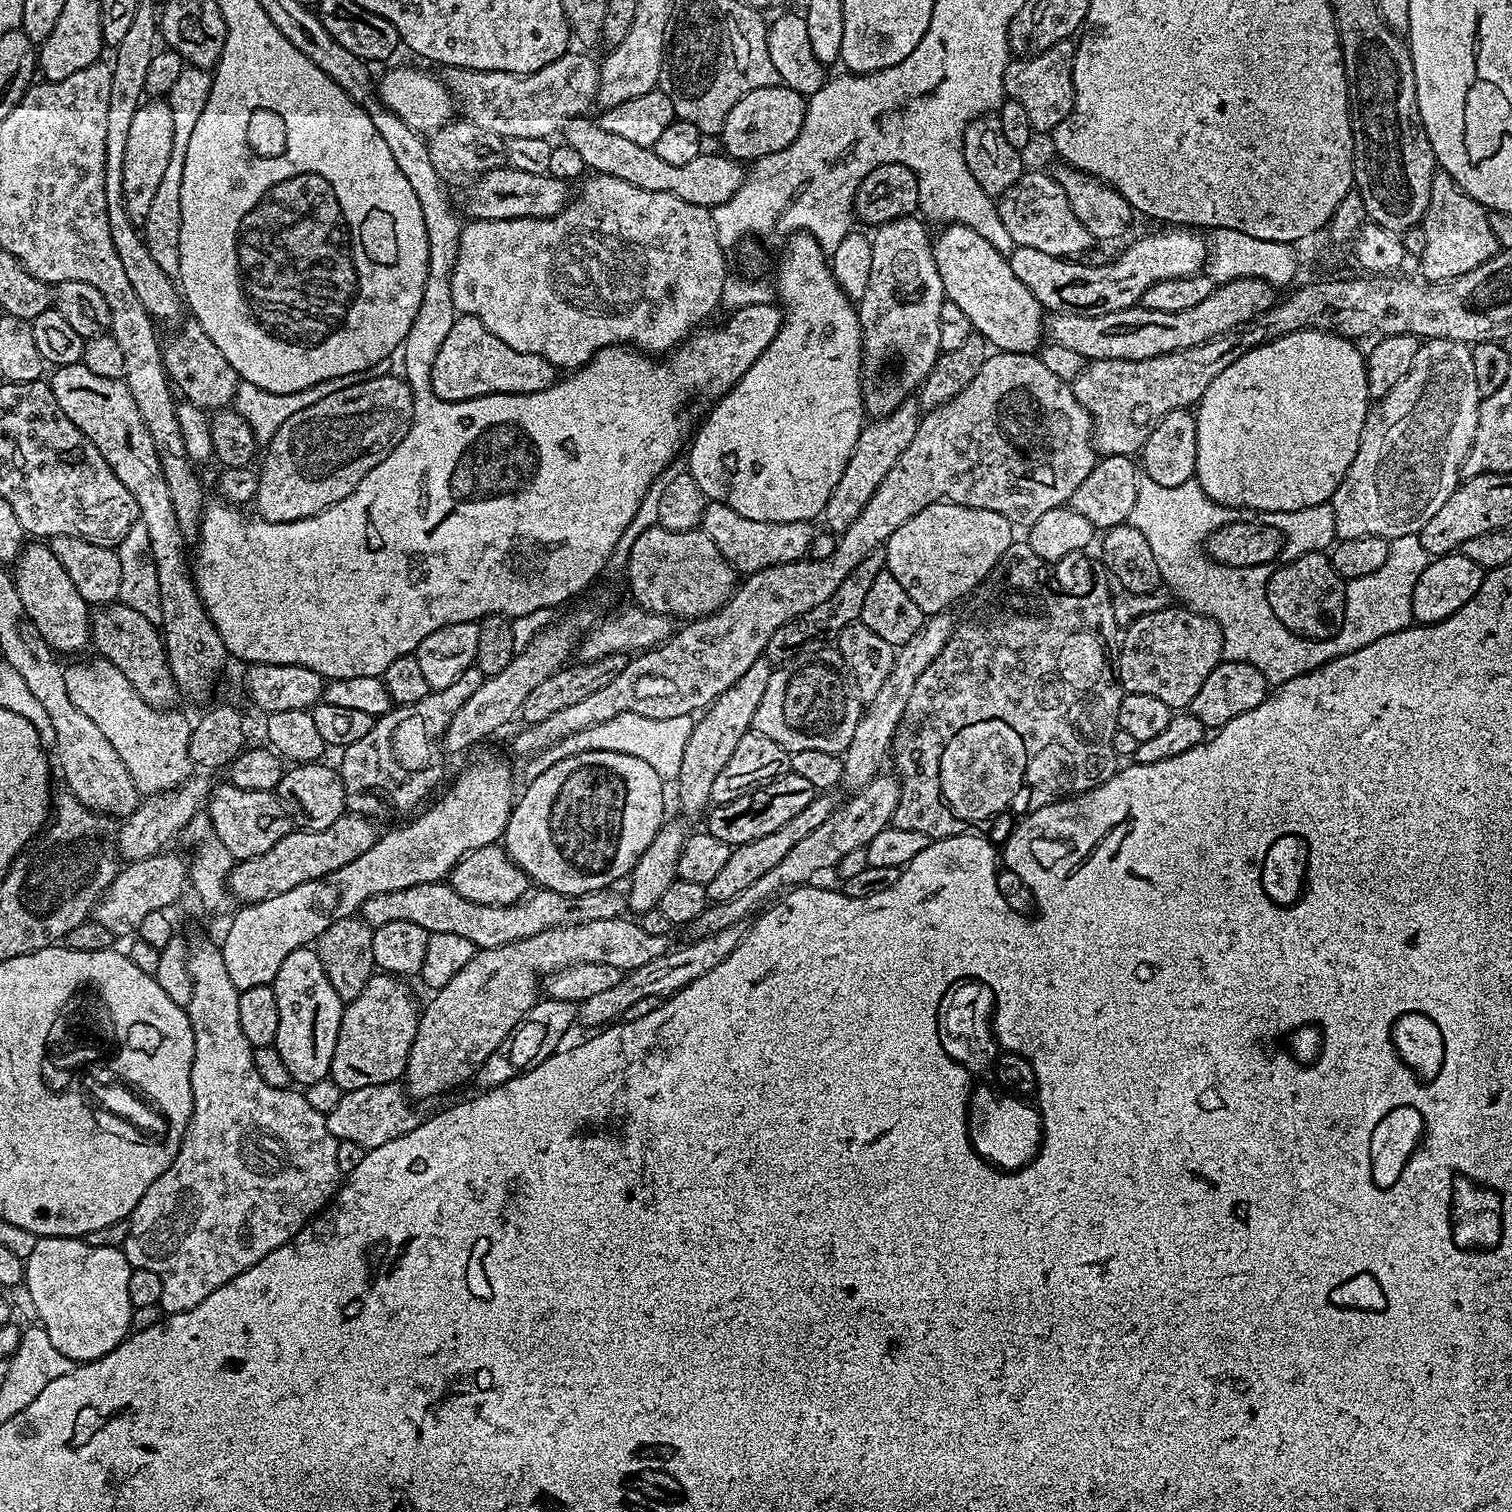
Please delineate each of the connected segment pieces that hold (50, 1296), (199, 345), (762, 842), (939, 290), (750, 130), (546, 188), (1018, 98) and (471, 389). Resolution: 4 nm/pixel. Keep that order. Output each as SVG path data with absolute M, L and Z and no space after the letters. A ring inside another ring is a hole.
M41 1236L34 1254L24 1265L24 1283L38 1306L38 1324L49 1335L55 1350L75 1362L97 1360L114 1350L129 1335L134 1324L134 1309L130 1302L132 1265L118 1248L90 1246L87 1239L70 1236Z
M195 318L185 319L179 325L180 329L169 338L168 344L163 345L164 370L168 373L169 381L178 389L185 401L205 410L219 410L229 407L235 401L236 387L241 378L226 362L226 354L210 342L210 334L202 330L202 326ZM184 324L184 325L183 325ZM180 387L180 388L179 388Z
M816 795L810 802L810 806L806 806L806 810L802 810L802 814L794 814L794 818L790 818L790 822L778 826L778 830L774 830L774 834L766 834L766 838L754 838L754 842L735 845L730 859L722 865L722 870L717 876L706 885L709 901L719 902L734 898L734 894L746 890L746 886L750 886L758 878L762 878L762 874L774 870L774 866L778 866L778 862L782 862L782 858L786 858L786 854L792 847L798 846L798 842L802 842L802 838L814 834L814 830L818 830L818 826L822 826L822 822L831 818L838 804L828 796L831 795Z
M913 214L879 225L873 231L876 233L871 233L870 236L873 248L870 278L865 294L858 301L858 311L862 338L860 389L865 413L872 418L898 410L900 403L909 399L924 383L941 354L938 342L938 313L942 310L942 302L946 297L942 274L938 274L938 266L932 253L934 240L931 235L928 237L927 227L929 228L929 225L919 215Z
M781 83L762 90L750 90L750 94L726 114L726 122L718 133L718 139L724 143L723 151L741 162L754 162L766 154L781 152L798 138L804 125L805 109L805 97Z
M507 166L495 168L489 172L481 172L471 181L472 189L468 192L464 204L468 207L468 216L473 220L517 220L518 218L551 218L564 209L570 199L569 181L559 180L553 176L542 174L526 174L523 170L514 170Z
M1071 39L1050 46L1037 56L1012 58L1002 68L1002 92L1005 97L1020 103L1030 117L1033 133L1051 134L1072 112L1074 106L1074 84L1072 82L1072 59L1076 56L1076 45Z
M457 315L450 334L446 334L446 342L442 342L442 350L438 350L438 358L434 358L432 393L451 401L469 400L499 392L530 394L547 390L557 379L556 365L546 362L546 358L513 350L506 346L506 342L502 342L502 338L494 338L494 334L490 334L490 330L486 330L478 318Z

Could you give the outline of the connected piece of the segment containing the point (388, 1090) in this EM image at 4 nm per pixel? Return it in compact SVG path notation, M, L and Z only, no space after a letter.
M403 1083L362 1086L362 1090L337 1095L334 1110L325 1115L325 1122L336 1140L358 1142L358 1146L367 1150L382 1146L402 1134L410 1134L410 1130L414 1130L422 1119L421 1113L416 1113L412 1107L413 1101Z

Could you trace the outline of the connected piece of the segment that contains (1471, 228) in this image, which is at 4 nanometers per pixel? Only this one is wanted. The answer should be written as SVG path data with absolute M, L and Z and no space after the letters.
M1443 170L1435 172L1430 182L1430 202L1422 221L1424 245L1420 248L1420 272L1424 276L1421 277L1428 282L1453 280L1496 255L1498 245L1490 230L1488 214L1488 209L1470 198L1450 174Z

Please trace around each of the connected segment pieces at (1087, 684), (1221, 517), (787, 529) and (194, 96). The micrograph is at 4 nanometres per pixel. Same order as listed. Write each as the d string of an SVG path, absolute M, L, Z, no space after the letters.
M1027 542L1012 543L999 564L996 565L996 577L991 581L991 584L993 583L992 597L989 598L988 604L982 605L977 610L973 620L968 620L965 624L957 623L953 627L952 636L942 646L938 656L930 662L930 666L926 666L926 670L922 670L918 682L914 682L914 690L908 699L904 718L901 720L899 728L896 729L895 738L892 739L890 760L894 768L908 768L908 764L912 764L912 760L928 760L928 756L932 756L932 748L944 748L944 740L948 740L948 736L956 736L956 728L960 728L960 724L972 724L972 720L980 720L980 716L988 716L988 720L1008 720L1008 724L1012 724L1012 728L1016 728L1016 732L1020 732L1020 736L1024 736L1024 740L1036 740L1037 784L1032 796L1028 797L1029 804L1037 804L1041 808L1047 804L1053 804L1055 800L1089 792L1091 788L1106 782L1118 771L1116 746L1112 739L1118 736L1116 719L1118 718L1122 689L1113 665L1110 663L1110 658L1108 660L1104 651L1103 637L1094 636L1094 624L1050 624L1050 620L1044 620L1042 614L1038 614L1034 610L1026 610L1024 600L1020 600L1022 598L1020 592L1028 590L1030 580L1034 580L1032 570L1034 570L1034 550L1030 550Z
M1138 475L1138 496L1134 498L1134 510L1130 510L1127 523L1133 524L1146 538L1150 551L1158 561L1160 579L1165 585L1176 588L1176 596L1181 605L1193 612L1216 620L1222 630L1224 639L1223 659L1234 662L1250 662L1250 666L1258 666L1268 680L1269 685L1284 684L1290 678L1307 676L1315 668L1321 668L1334 658L1342 658L1346 654L1354 654L1354 650L1362 650L1362 646L1370 646L1370 642L1378 642L1378 638L1386 638L1386 634L1394 634L1398 630L1409 627L1413 623L1412 595L1414 586L1426 570L1430 559L1428 551L1422 546L1419 535L1399 536L1388 545L1386 562L1374 570L1374 574L1366 574L1366 578L1354 578L1347 581L1344 589L1344 617L1342 626L1330 638L1325 640L1308 640L1305 636L1294 634L1278 622L1274 610L1270 610L1268 601L1268 580L1274 571L1272 564L1258 566L1242 566L1235 568L1226 564L1217 564L1205 552L1208 535L1227 524L1241 519L1239 508L1227 508L1211 500L1195 479L1182 482L1182 486L1158 486L1154 478Z
M717 500L705 503L700 528L718 546L722 558L726 558L740 574L751 574L786 562L798 562L808 556L814 531L809 521L802 522L754 522L754 518L742 518L738 510L730 510Z
M186 66L174 86L168 91L167 101L170 114L174 116L174 147L170 150L170 162L158 185L158 191L150 201L150 211L142 221L142 235L150 250L150 258L173 278L180 274L180 235L182 234L182 166L186 166L186 142L198 123L202 109L206 107L206 98L210 98L212 89L212 72L207 68Z

